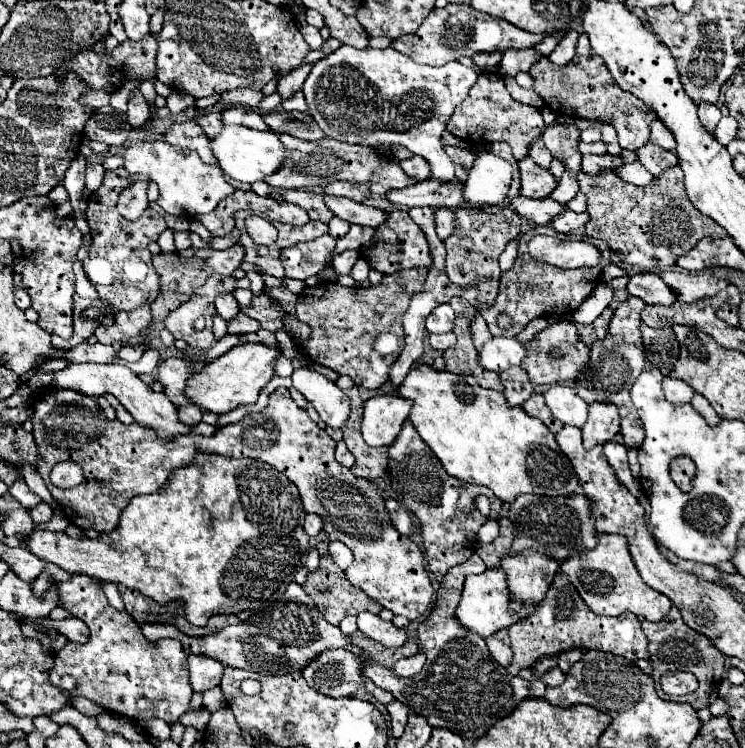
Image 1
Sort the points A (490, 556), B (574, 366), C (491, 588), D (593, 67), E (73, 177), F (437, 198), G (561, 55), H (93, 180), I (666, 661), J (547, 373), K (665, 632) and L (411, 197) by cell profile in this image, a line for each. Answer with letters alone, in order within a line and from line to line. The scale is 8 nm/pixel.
A
B J
C
D
E
F L
G
H
I K

